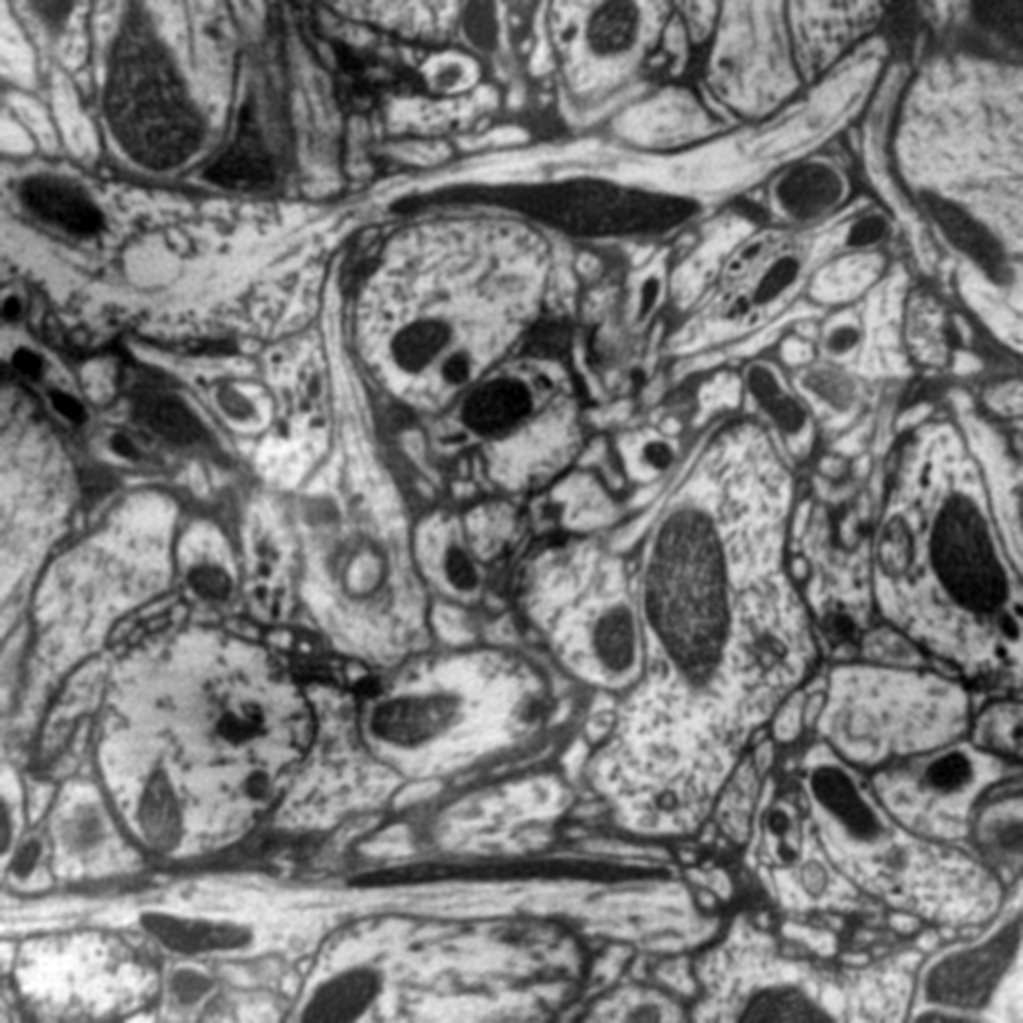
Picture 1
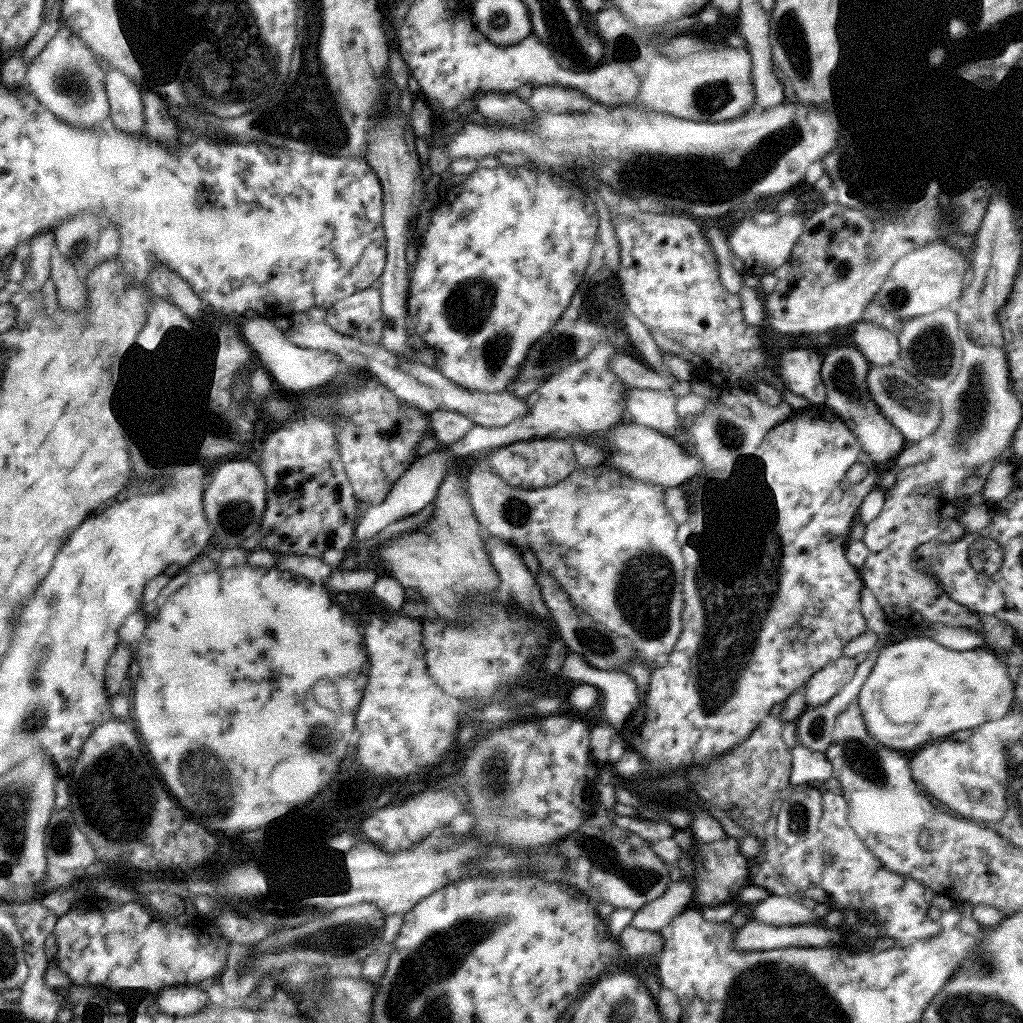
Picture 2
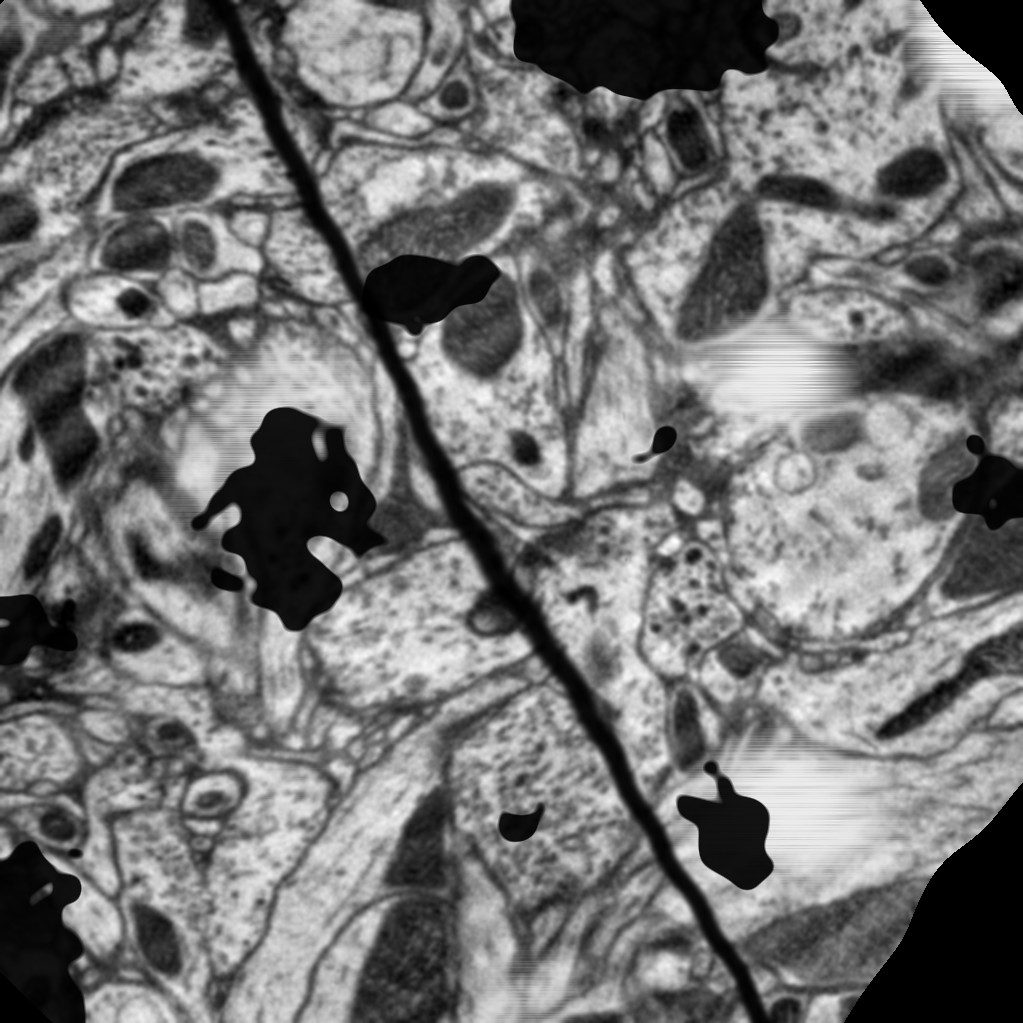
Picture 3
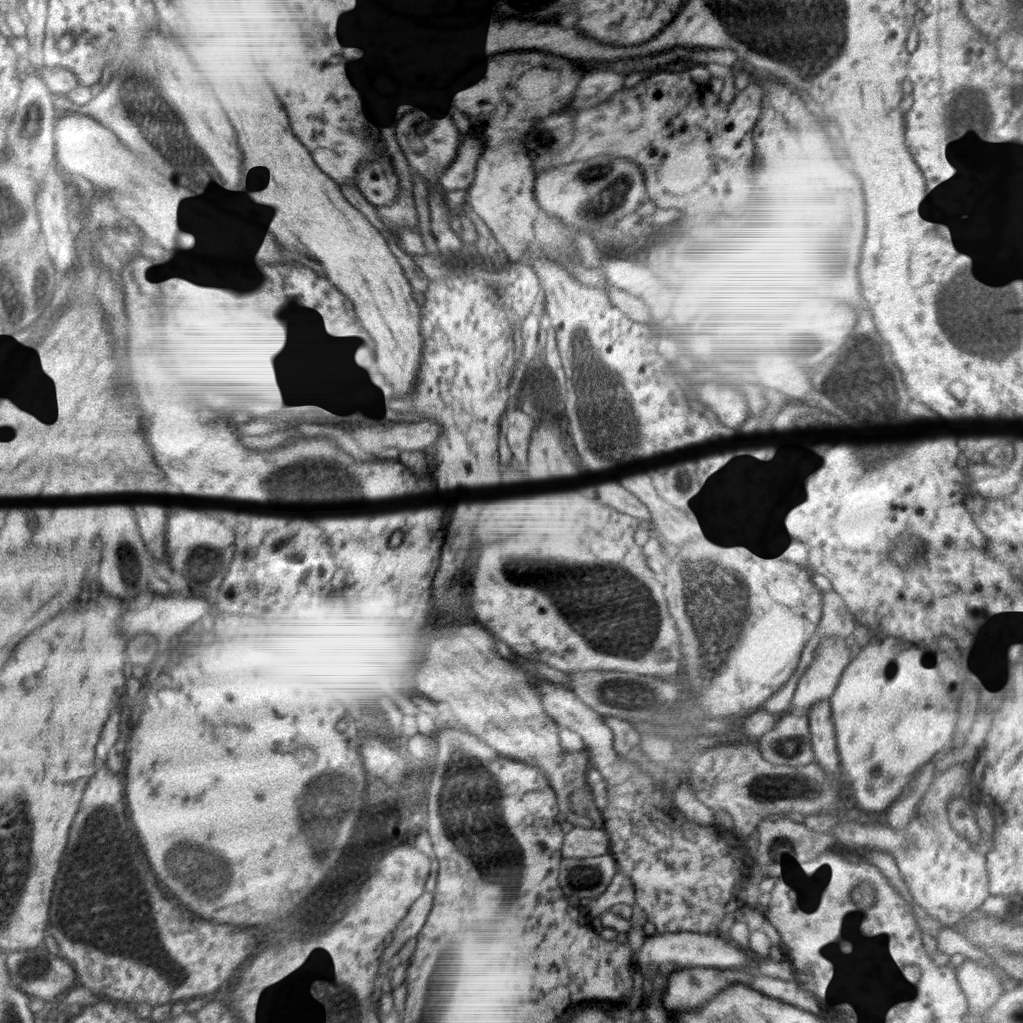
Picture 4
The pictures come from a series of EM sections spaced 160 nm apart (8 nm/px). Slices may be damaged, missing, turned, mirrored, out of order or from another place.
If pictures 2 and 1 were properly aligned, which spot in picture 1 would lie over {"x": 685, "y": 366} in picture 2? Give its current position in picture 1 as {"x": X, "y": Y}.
{"x": 625, "y": 406}

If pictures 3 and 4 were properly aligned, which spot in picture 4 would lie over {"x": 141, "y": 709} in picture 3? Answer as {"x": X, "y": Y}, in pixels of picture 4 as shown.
{"x": 572, "y": 132}

